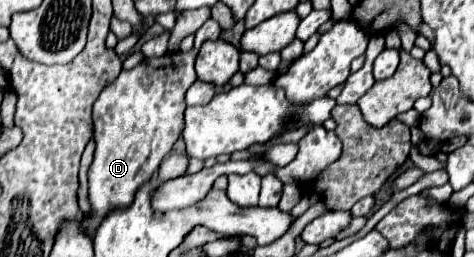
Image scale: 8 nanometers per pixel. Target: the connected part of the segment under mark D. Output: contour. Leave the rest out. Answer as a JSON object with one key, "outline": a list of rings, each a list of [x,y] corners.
{"outline":[[[212,18],[206,20],[204,26],[196,32],[196,40],[194,40],[192,50],[188,50],[188,52],[166,52],[160,58],[144,58],[132,70],[122,70],[118,74],[118,78],[112,84],[108,84],[102,90],[102,94],[98,96],[98,100],[94,102],[94,114],[92,116],[94,116],[96,152],[94,152],[94,162],[92,162],[90,172],[88,172],[88,182],[90,182],[88,198],[90,198],[94,216],[82,218],[84,226],[90,232],[94,232],[98,228],[98,224],[104,220],[104,216],[112,208],[126,208],[132,204],[134,194],[140,188],[140,184],[144,184],[152,178],[152,174],[158,170],[164,156],[170,152],[174,142],[180,138],[182,124],[184,124],[184,110],[186,110],[184,94],[196,82],[196,72],[194,72],[196,54],[206,40],[218,40],[220,30],[222,28],[216,20],[212,20]]]}

